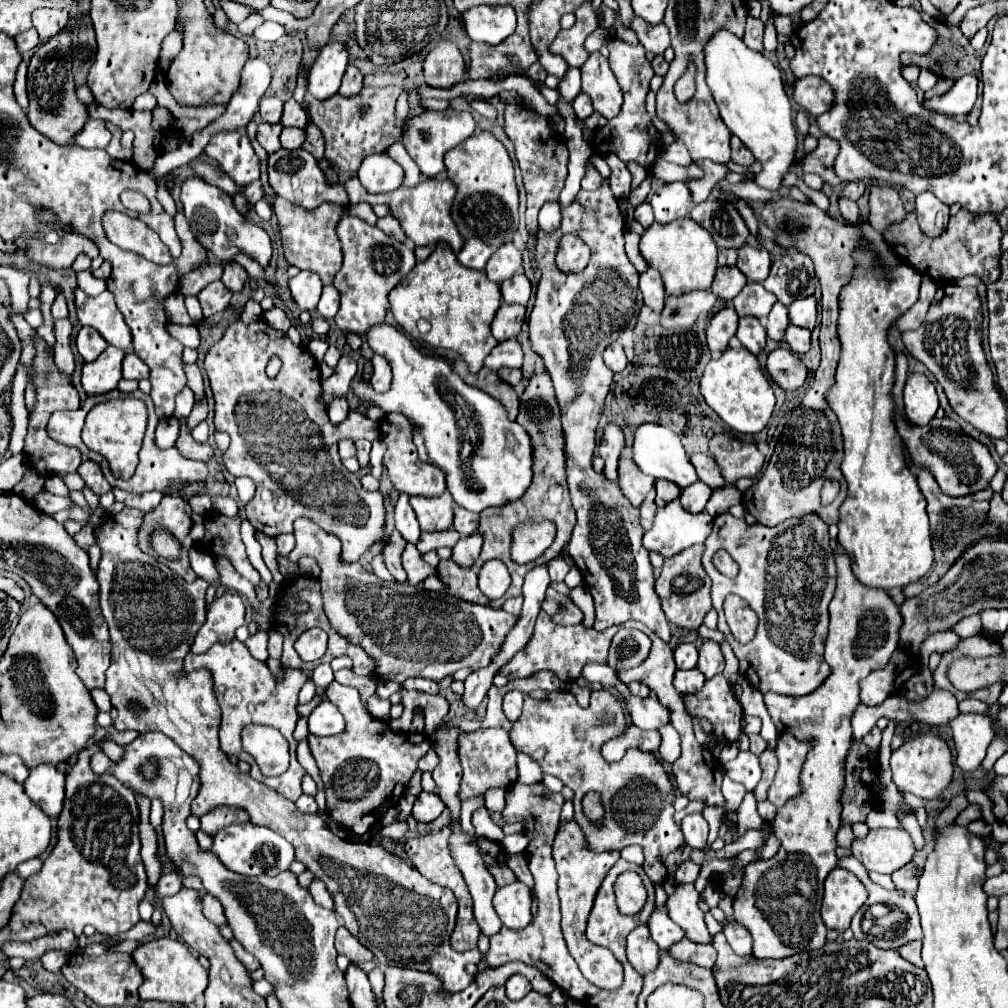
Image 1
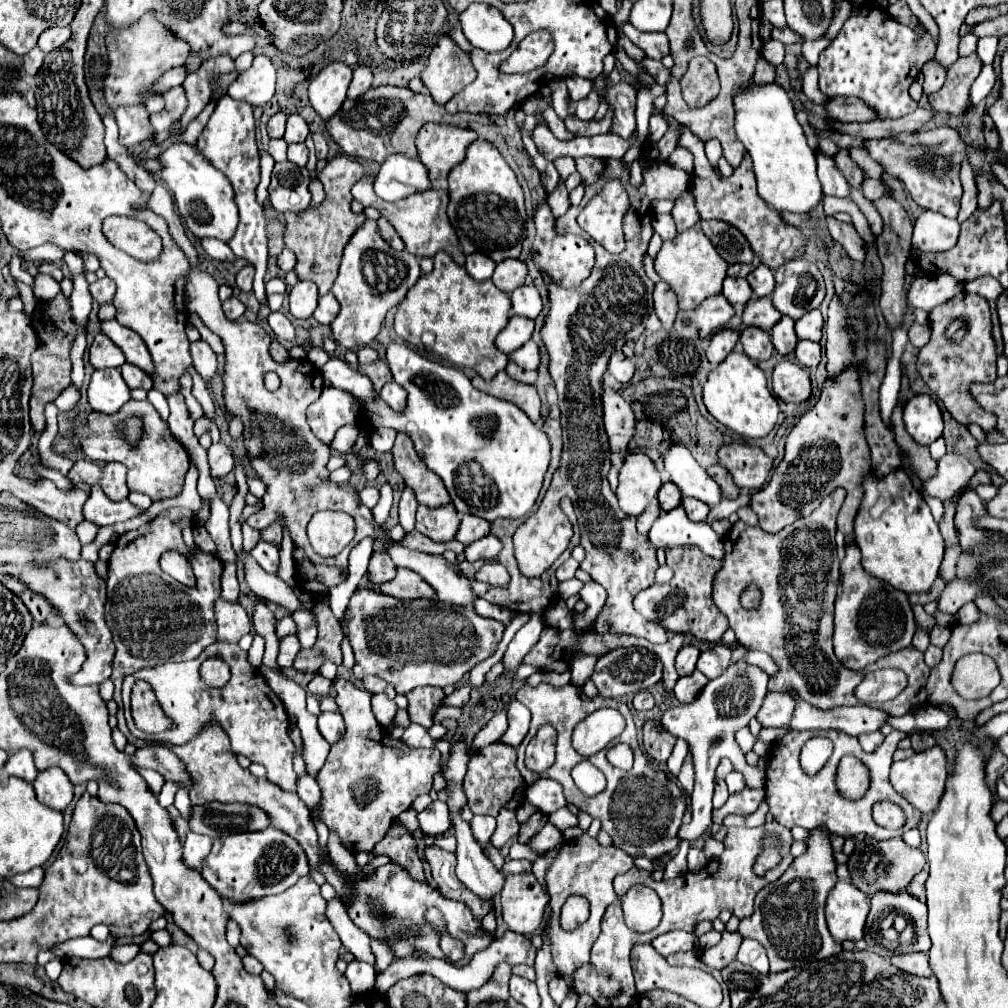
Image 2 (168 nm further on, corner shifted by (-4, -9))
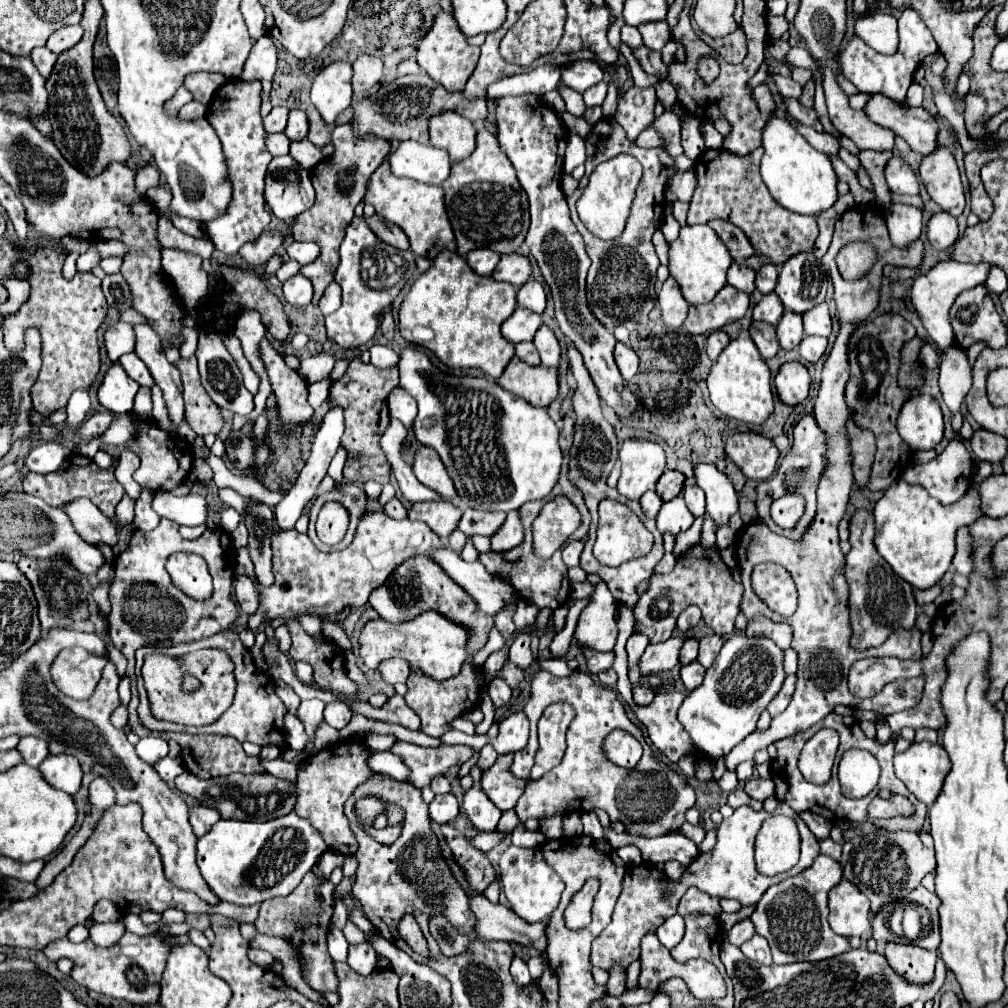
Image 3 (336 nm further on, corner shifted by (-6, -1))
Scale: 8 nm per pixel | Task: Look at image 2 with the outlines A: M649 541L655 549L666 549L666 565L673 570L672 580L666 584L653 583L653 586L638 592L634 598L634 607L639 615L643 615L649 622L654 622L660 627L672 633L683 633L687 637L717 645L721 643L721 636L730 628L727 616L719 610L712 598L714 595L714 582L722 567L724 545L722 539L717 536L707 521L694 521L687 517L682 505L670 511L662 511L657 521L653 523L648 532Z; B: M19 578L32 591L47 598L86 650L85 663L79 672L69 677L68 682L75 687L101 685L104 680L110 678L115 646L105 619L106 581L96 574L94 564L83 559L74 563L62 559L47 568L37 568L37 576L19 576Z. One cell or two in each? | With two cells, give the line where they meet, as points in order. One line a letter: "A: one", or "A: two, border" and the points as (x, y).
A: two, border (665, 548), (668, 546), (693, 544), (708, 555), (721, 561)
B: one

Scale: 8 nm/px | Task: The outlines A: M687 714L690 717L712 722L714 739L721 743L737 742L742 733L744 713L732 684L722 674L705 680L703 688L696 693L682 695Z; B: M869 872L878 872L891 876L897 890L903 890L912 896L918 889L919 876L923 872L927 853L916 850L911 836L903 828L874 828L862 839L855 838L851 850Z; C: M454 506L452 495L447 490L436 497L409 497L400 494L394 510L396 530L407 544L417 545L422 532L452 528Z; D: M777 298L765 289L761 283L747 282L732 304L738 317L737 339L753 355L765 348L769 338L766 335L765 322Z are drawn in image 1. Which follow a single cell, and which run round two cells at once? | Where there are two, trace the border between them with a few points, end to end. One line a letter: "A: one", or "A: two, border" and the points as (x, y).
A: one
B: two, border (916, 850), (906, 863), (889, 875)
C: two, border (410, 497), (410, 506), (422, 531)
D: two, border (740, 318), (745, 315), (752, 315), (764, 323)

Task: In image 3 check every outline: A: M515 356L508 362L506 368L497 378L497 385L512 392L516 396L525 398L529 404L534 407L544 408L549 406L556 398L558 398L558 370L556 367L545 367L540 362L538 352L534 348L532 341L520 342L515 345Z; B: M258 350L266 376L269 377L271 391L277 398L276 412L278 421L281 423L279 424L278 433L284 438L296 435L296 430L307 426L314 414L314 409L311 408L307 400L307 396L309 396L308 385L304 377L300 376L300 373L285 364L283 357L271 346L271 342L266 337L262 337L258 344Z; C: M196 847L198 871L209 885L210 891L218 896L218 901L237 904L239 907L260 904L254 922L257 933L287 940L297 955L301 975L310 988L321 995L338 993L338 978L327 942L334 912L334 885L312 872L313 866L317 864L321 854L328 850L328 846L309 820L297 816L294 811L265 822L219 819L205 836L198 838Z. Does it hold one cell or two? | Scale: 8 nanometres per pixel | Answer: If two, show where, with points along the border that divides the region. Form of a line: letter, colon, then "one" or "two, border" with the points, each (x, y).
A: two, border (515, 356), (528, 364), (534, 366), (541, 365)
B: one
C: two, border (311, 871), (287, 895), (264, 899), (259, 903)

